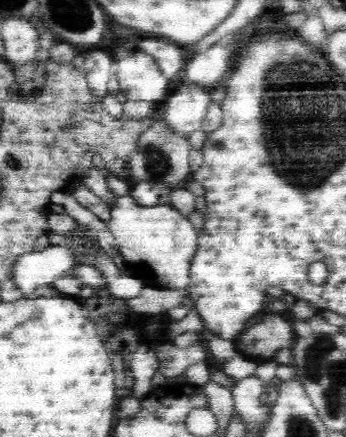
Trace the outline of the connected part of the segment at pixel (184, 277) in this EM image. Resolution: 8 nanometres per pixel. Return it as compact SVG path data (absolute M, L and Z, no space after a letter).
M127 195L118 196L111 207L108 228L126 262L126 270L157 289L188 288L191 259L199 248L197 230L189 219L170 204L139 206Z

